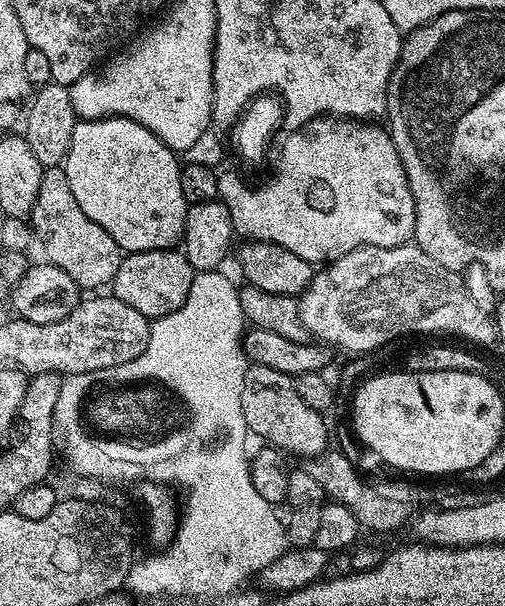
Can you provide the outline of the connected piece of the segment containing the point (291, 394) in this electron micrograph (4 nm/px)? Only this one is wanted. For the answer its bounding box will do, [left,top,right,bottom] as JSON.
[238,364,329,458]

